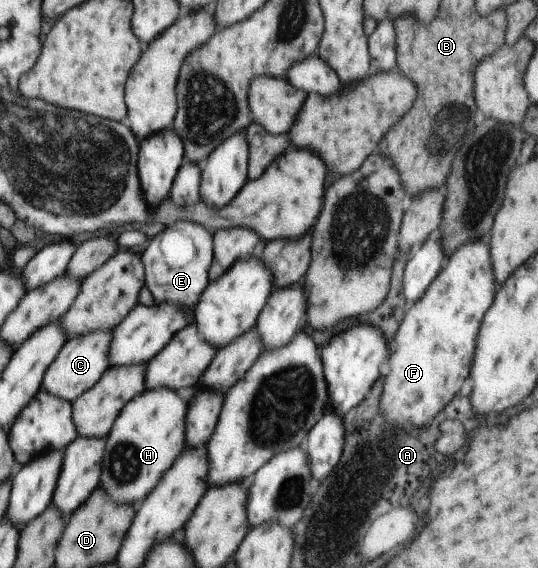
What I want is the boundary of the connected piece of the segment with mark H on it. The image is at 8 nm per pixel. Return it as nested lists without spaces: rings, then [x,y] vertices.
[[[167,388],[135,396],[121,411],[121,416],[107,440],[107,470],[101,486],[117,504],[135,504],[150,495],[163,474],[185,450],[185,419],[188,403]]]

